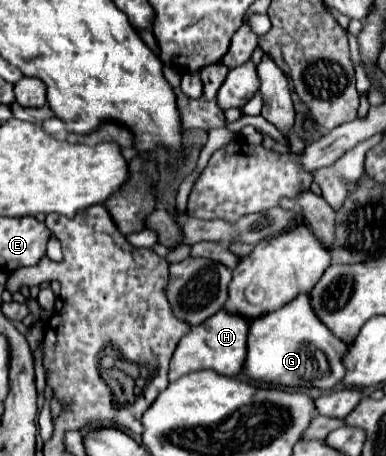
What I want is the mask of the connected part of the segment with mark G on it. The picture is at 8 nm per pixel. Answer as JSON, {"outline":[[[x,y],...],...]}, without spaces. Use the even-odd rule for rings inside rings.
{"outline":[[[303,292],[283,308],[253,320],[245,374],[255,382],[329,390],[345,376],[345,354],[347,344],[333,336],[333,332],[317,318],[311,306],[311,296]]]}

